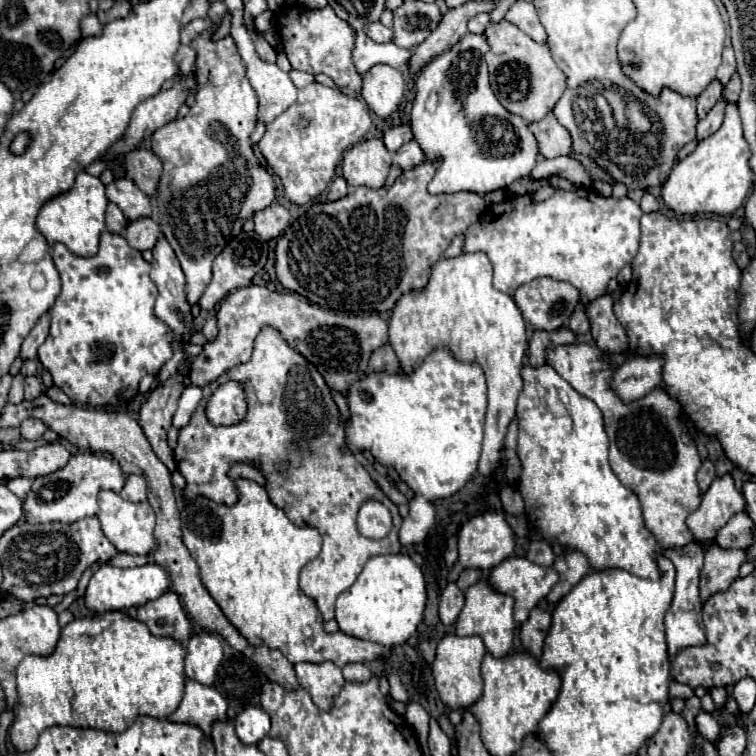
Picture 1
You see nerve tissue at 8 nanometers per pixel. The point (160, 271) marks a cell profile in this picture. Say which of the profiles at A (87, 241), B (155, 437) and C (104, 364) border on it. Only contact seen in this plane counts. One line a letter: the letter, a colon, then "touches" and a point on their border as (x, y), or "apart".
A: apart
B: touches (174, 376)
C: touches (160, 319)

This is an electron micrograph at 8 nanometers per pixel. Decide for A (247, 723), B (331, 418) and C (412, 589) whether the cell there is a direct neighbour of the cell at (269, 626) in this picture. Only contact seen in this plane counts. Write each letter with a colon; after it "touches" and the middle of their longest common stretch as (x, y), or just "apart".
A: apart
B: touches (310, 559)
C: touches (366, 639)

